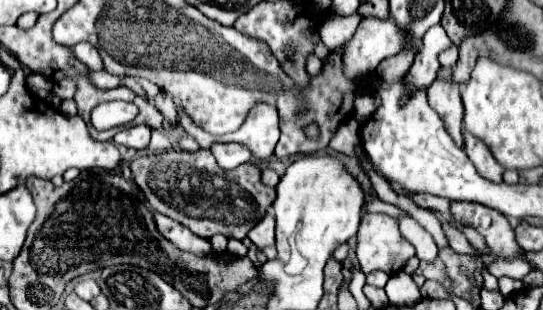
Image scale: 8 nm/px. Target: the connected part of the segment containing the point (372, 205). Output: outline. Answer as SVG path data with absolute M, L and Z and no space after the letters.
M378 197L366 199L366 203L364 203L364 211L366 211L366 213L388 213L388 215L392 215L392 217L404 215L404 211L400 211L398 207L390 205L390 203L384 203L384 201L380 201Z

